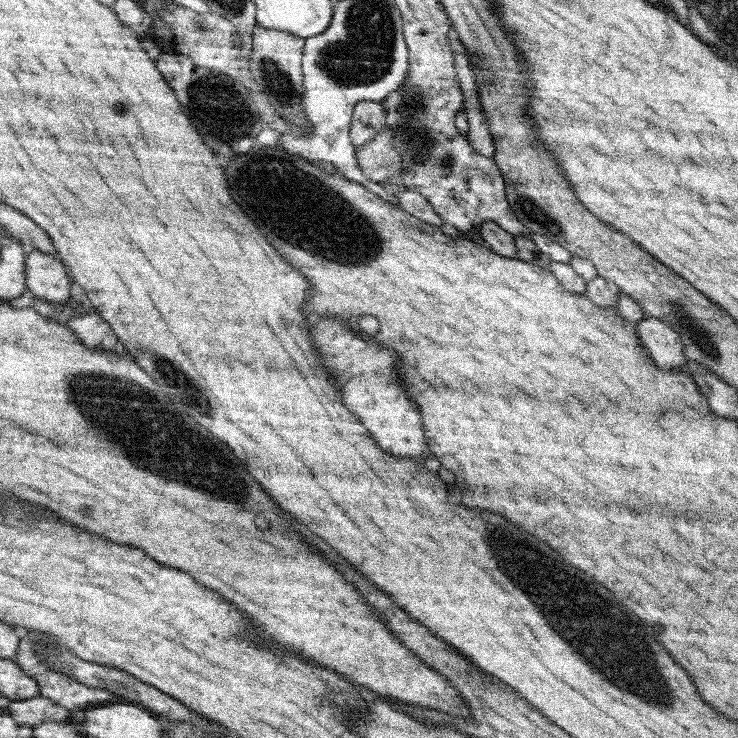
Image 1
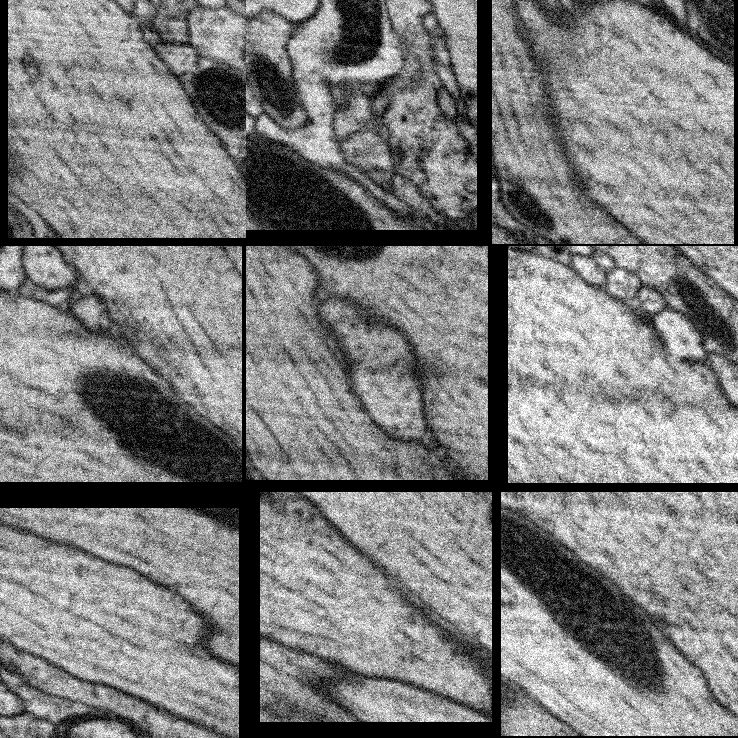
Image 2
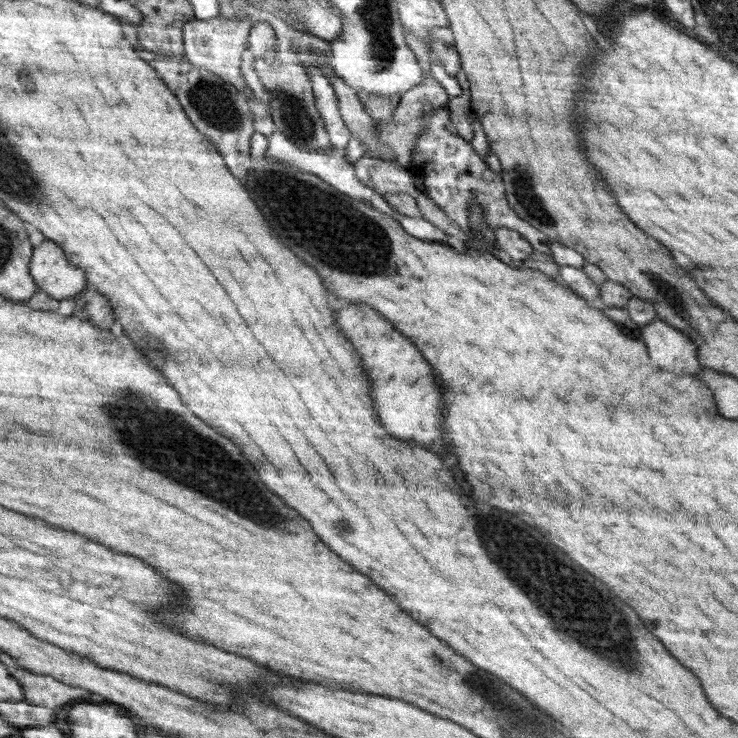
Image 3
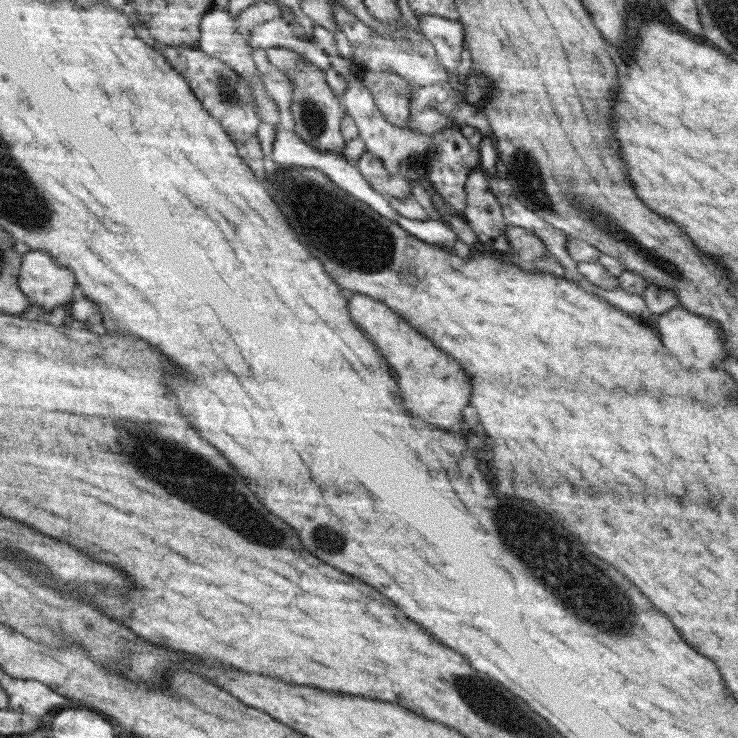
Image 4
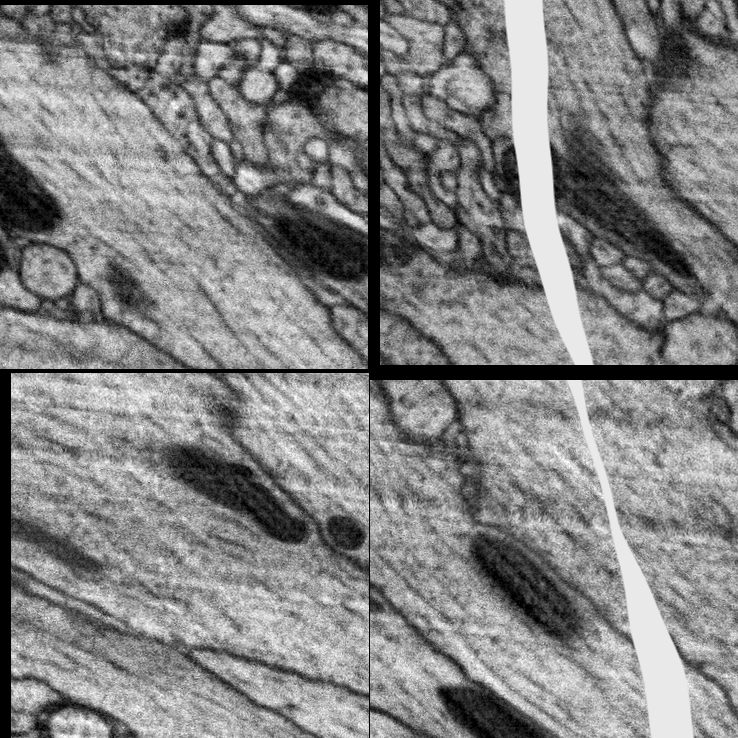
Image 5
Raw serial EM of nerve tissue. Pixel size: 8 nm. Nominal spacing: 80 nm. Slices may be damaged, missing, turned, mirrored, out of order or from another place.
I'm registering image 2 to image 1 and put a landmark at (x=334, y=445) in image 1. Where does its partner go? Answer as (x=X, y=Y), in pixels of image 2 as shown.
(x=330, y=433)

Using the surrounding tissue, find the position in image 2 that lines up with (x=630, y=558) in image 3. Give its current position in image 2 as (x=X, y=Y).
(x=638, y=555)

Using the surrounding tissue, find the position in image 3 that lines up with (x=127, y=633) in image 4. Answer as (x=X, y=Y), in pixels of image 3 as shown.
(x=136, y=626)

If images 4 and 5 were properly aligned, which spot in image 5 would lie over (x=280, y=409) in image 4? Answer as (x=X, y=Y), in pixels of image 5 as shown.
(x=292, y=403)

